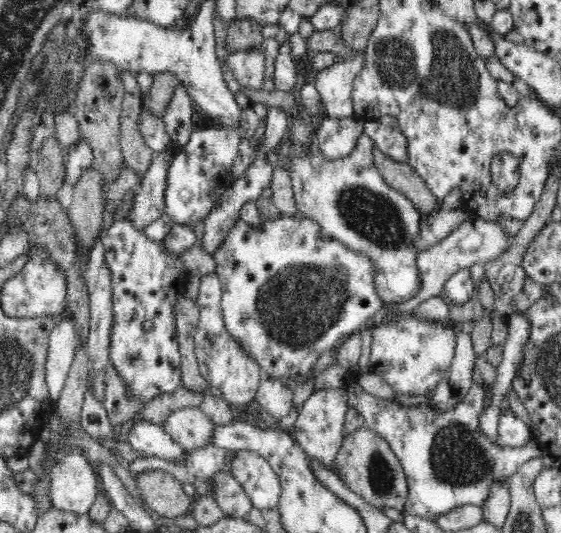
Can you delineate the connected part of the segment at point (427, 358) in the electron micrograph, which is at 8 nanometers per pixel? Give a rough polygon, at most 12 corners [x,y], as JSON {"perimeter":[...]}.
{"perimeter":[[404,316],[373,326],[370,370],[394,395],[432,393],[457,336]]}

